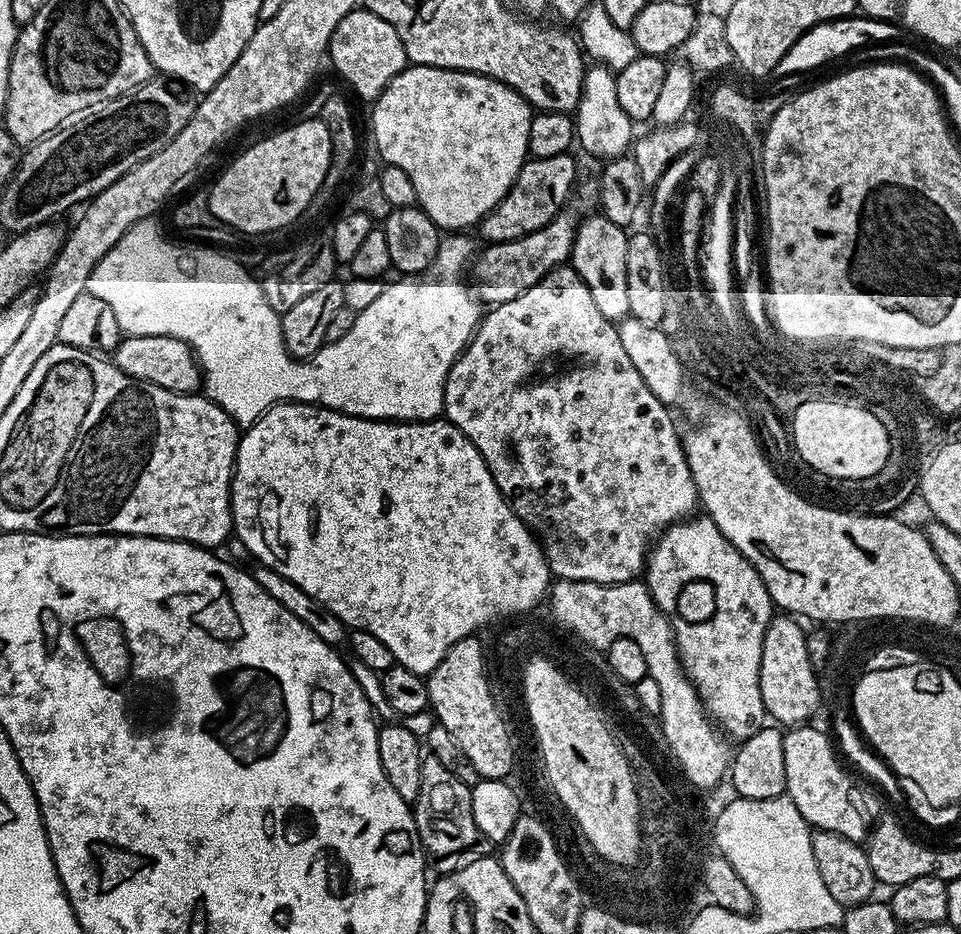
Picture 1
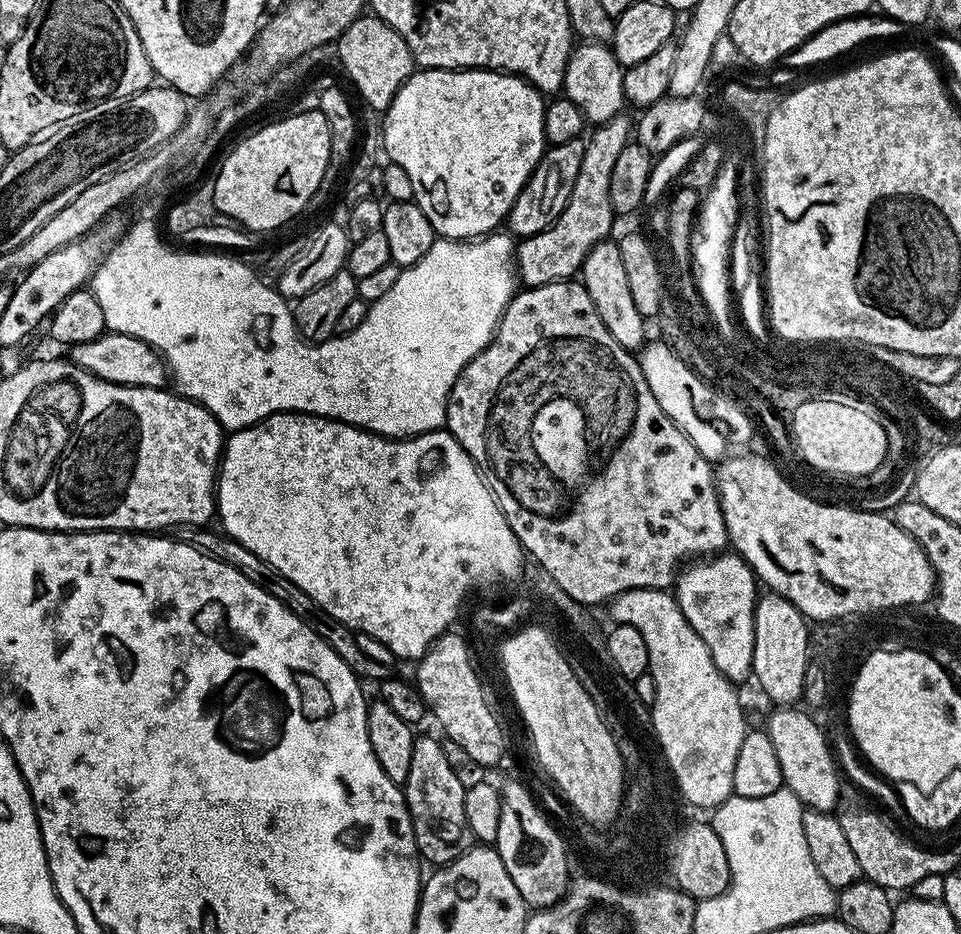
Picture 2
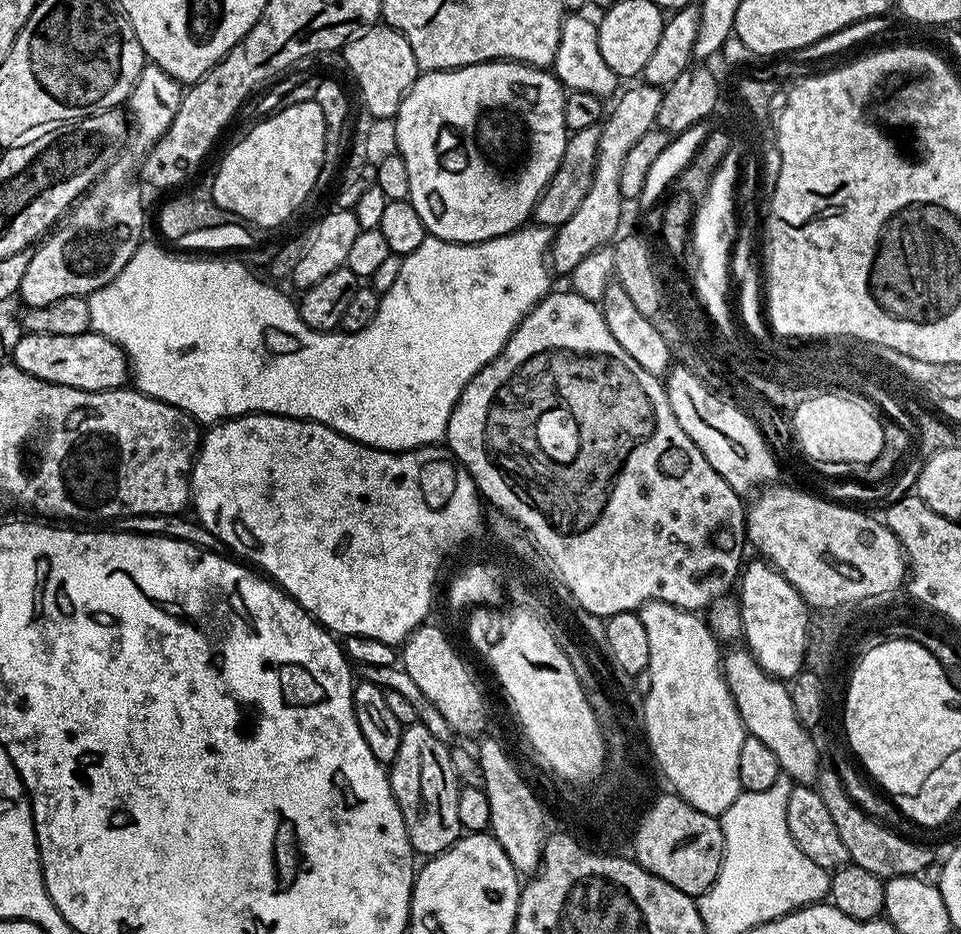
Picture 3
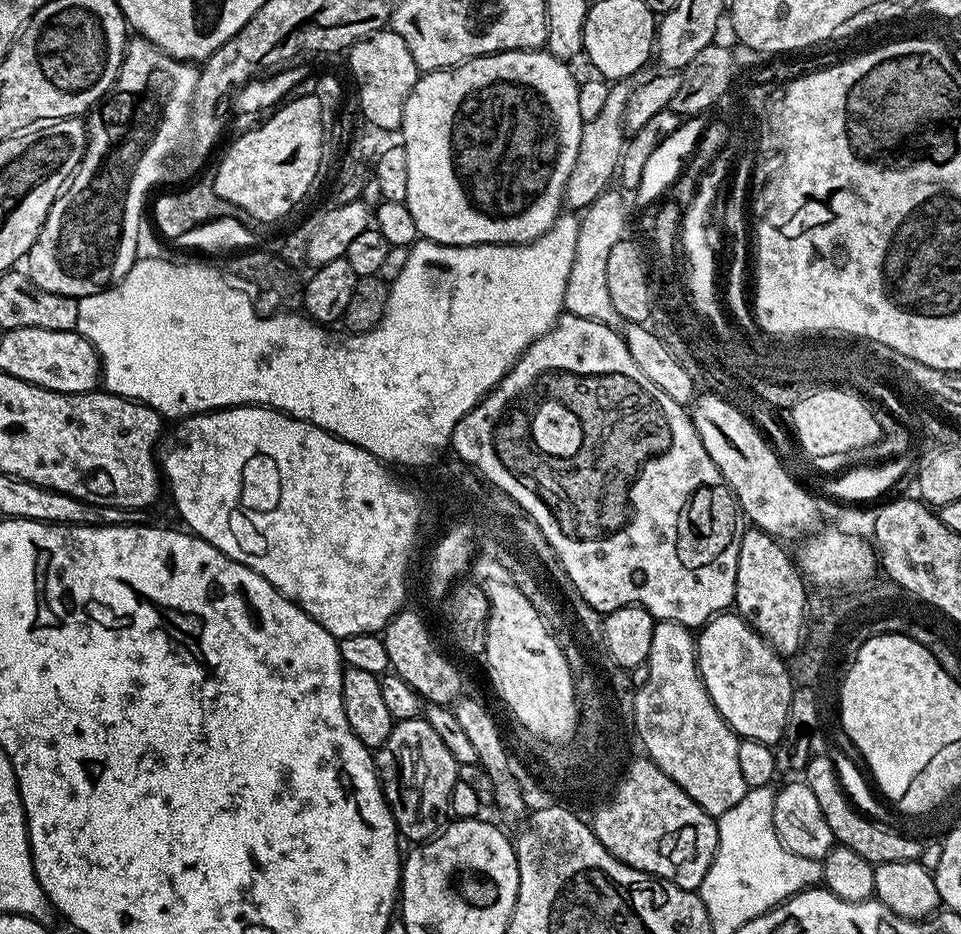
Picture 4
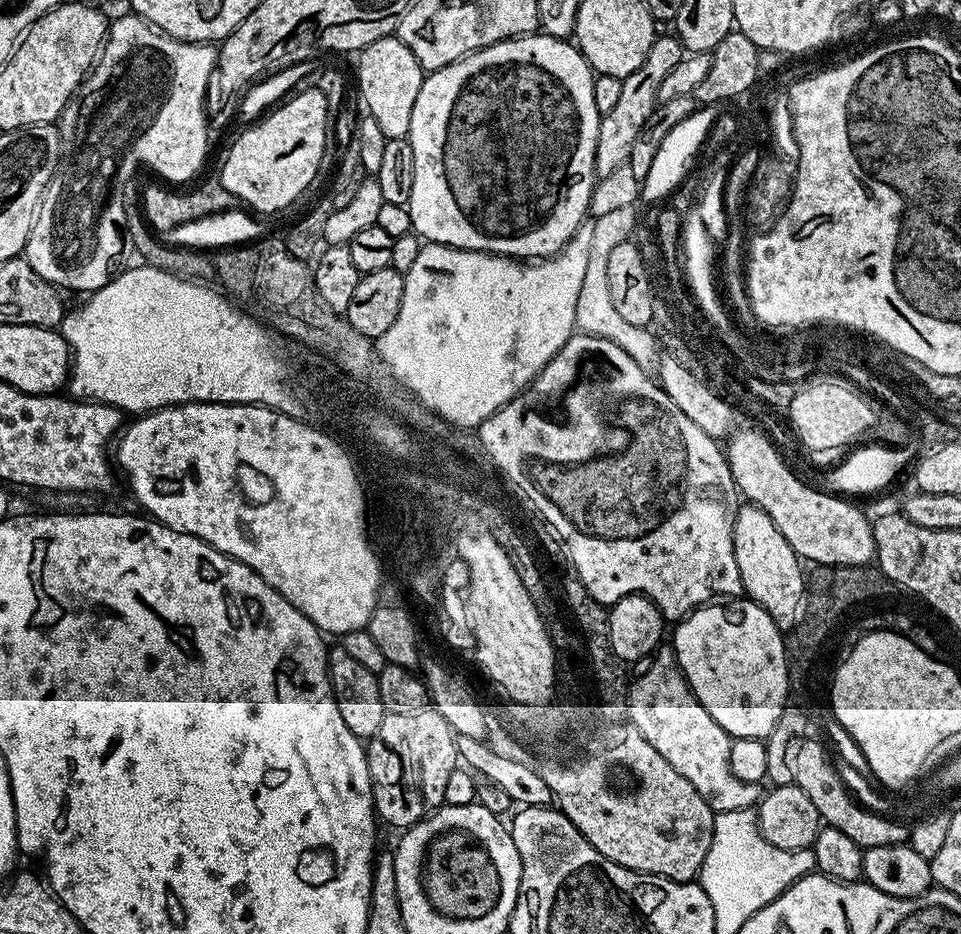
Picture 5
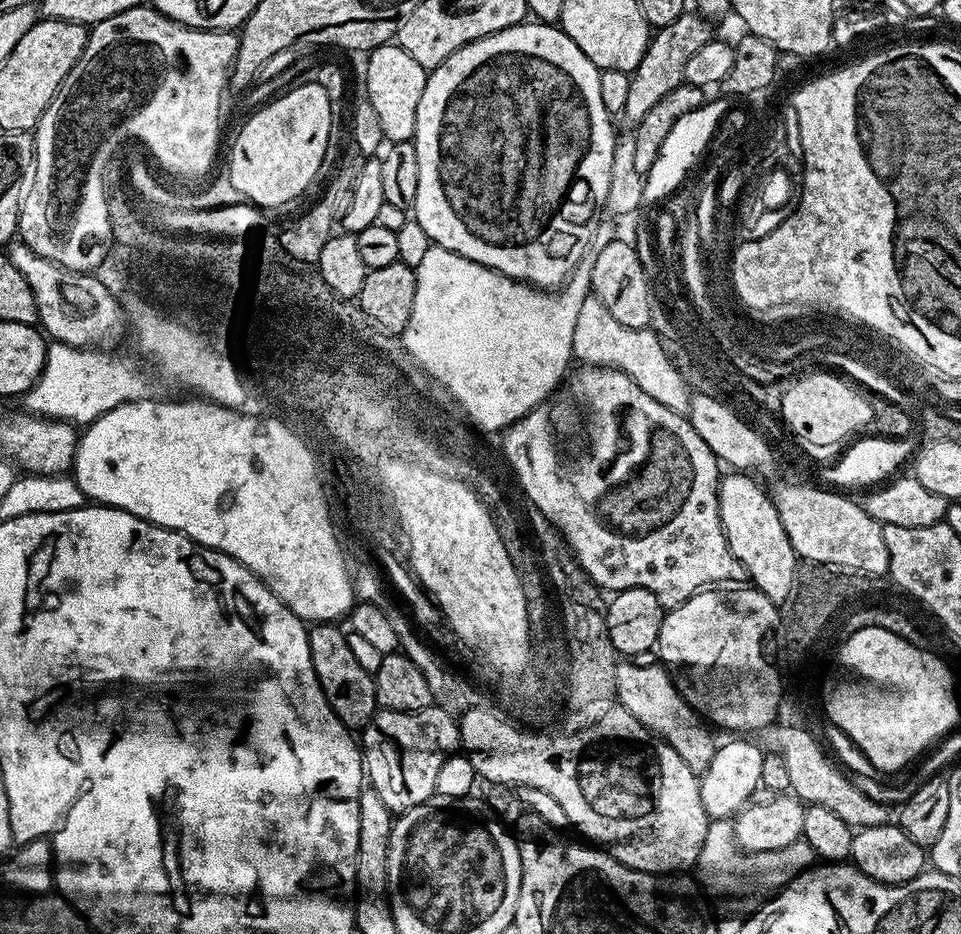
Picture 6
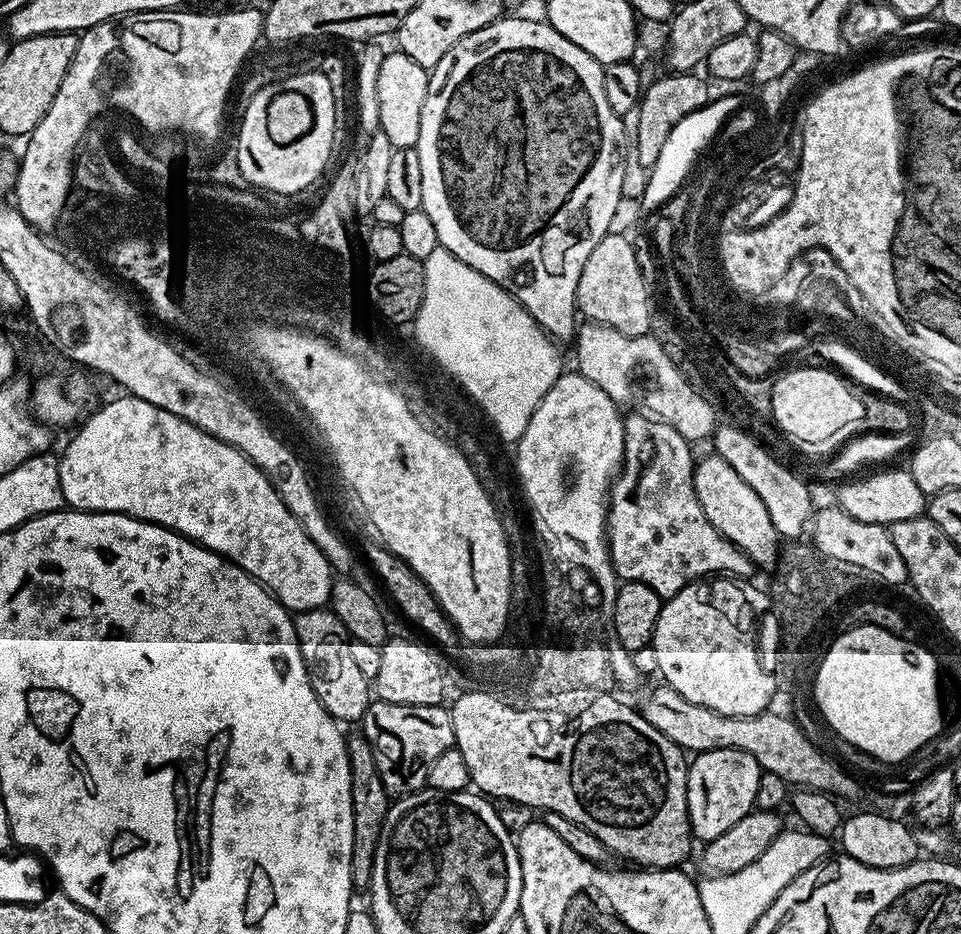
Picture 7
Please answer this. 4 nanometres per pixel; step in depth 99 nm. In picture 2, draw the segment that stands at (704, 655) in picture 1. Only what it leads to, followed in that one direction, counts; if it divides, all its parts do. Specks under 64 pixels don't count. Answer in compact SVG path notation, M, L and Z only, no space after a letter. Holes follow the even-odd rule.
M716 554L689 563L689 568L685 567L674 581L674 595L686 622L694 626L694 634L706 642L714 666L726 679L739 682L749 679L752 670L758 581L752 567L739 554L728 555Z

